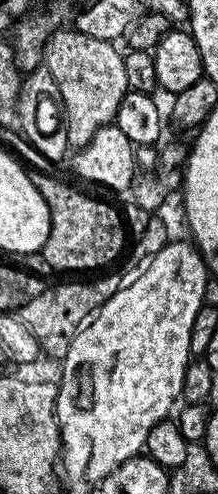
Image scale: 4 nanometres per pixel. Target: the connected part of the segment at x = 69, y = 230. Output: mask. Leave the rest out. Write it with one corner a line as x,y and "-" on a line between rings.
35,170
29,172
31,182
35,182
35,190
39,190
39,194
43,194
43,202
47,202
47,210
51,214
51,234
47,234
47,242
41,248
39,253
40,259
43,258
51,267
57,272
89,272
92,268
101,268
104,264
109,264
117,255
124,253
127,248
127,240
125,244
125,224
121,221
121,216
108,204
105,200
96,200
93,196
88,196
85,192
80,192
77,188
72,188
69,184
64,184
61,180
56,180
53,176
48,176
45,172
36,172

